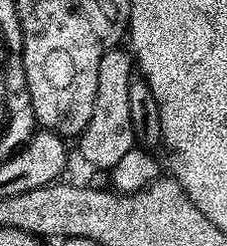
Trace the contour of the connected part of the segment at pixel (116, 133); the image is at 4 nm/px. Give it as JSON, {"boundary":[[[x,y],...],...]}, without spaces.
{"boundary":[[[113,49],[98,61],[98,93],[94,97],[94,113],[86,129],[78,136],[80,155],[92,167],[111,169],[136,143],[130,125],[130,77],[134,74],[134,59],[127,50]]]}

